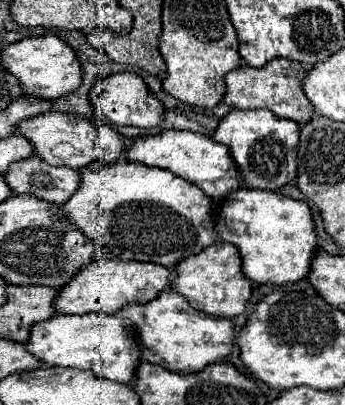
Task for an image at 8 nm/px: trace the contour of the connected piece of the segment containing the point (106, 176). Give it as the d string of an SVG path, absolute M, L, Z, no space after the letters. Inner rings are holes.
M91 162L81 170L77 192L59 206L77 230L105 252L123 258L173 268L183 258L201 252L217 240L213 230L213 200L187 180L163 168L133 162Z

